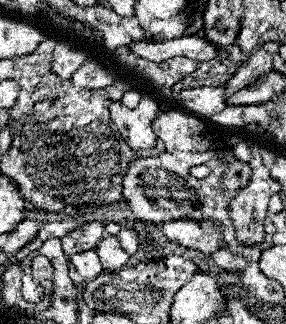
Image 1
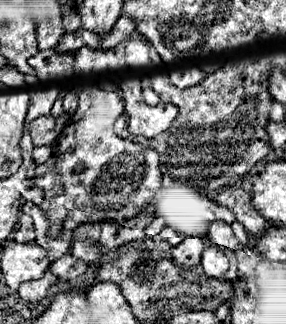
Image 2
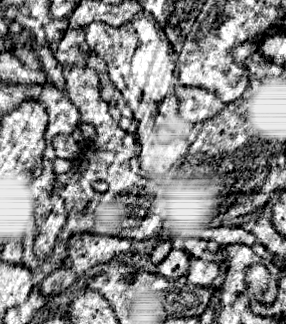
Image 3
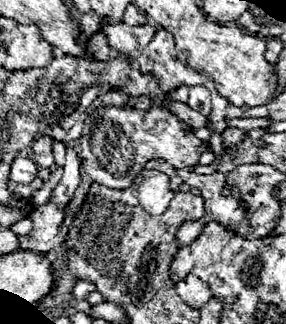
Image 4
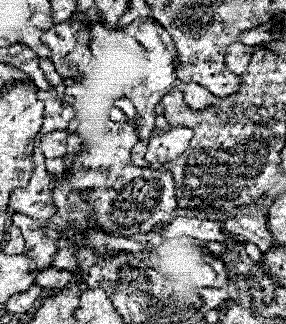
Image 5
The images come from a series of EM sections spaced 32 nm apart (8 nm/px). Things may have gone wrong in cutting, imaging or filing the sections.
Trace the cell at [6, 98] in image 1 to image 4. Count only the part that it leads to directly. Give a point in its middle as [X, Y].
[113, 314]

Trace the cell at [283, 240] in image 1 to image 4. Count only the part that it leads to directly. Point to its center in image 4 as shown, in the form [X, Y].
[132, 16]

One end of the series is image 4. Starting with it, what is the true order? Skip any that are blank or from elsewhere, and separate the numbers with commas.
4, 5, 2, 3, 1

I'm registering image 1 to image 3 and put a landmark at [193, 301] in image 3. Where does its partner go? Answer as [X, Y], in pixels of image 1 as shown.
[95, 295]

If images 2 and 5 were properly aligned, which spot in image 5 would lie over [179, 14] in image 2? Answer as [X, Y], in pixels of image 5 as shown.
[190, 0]

